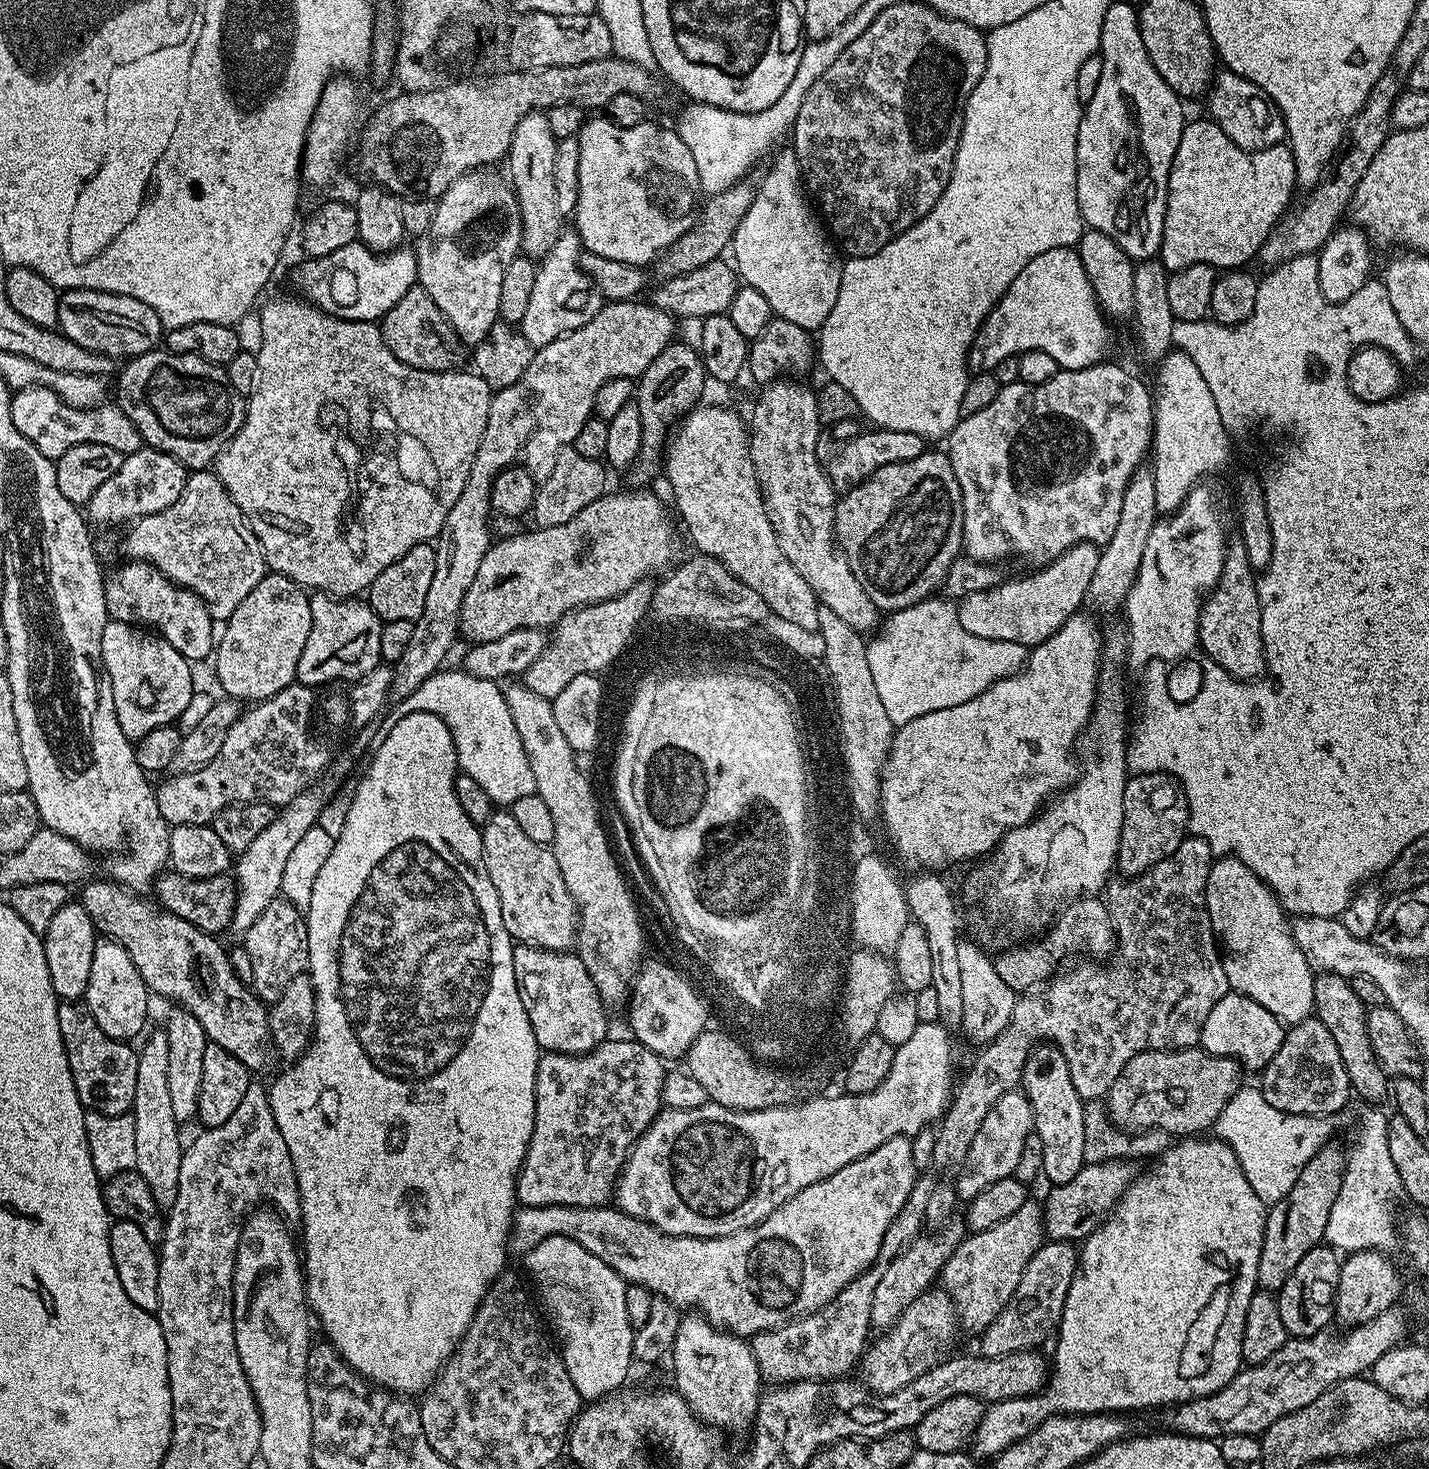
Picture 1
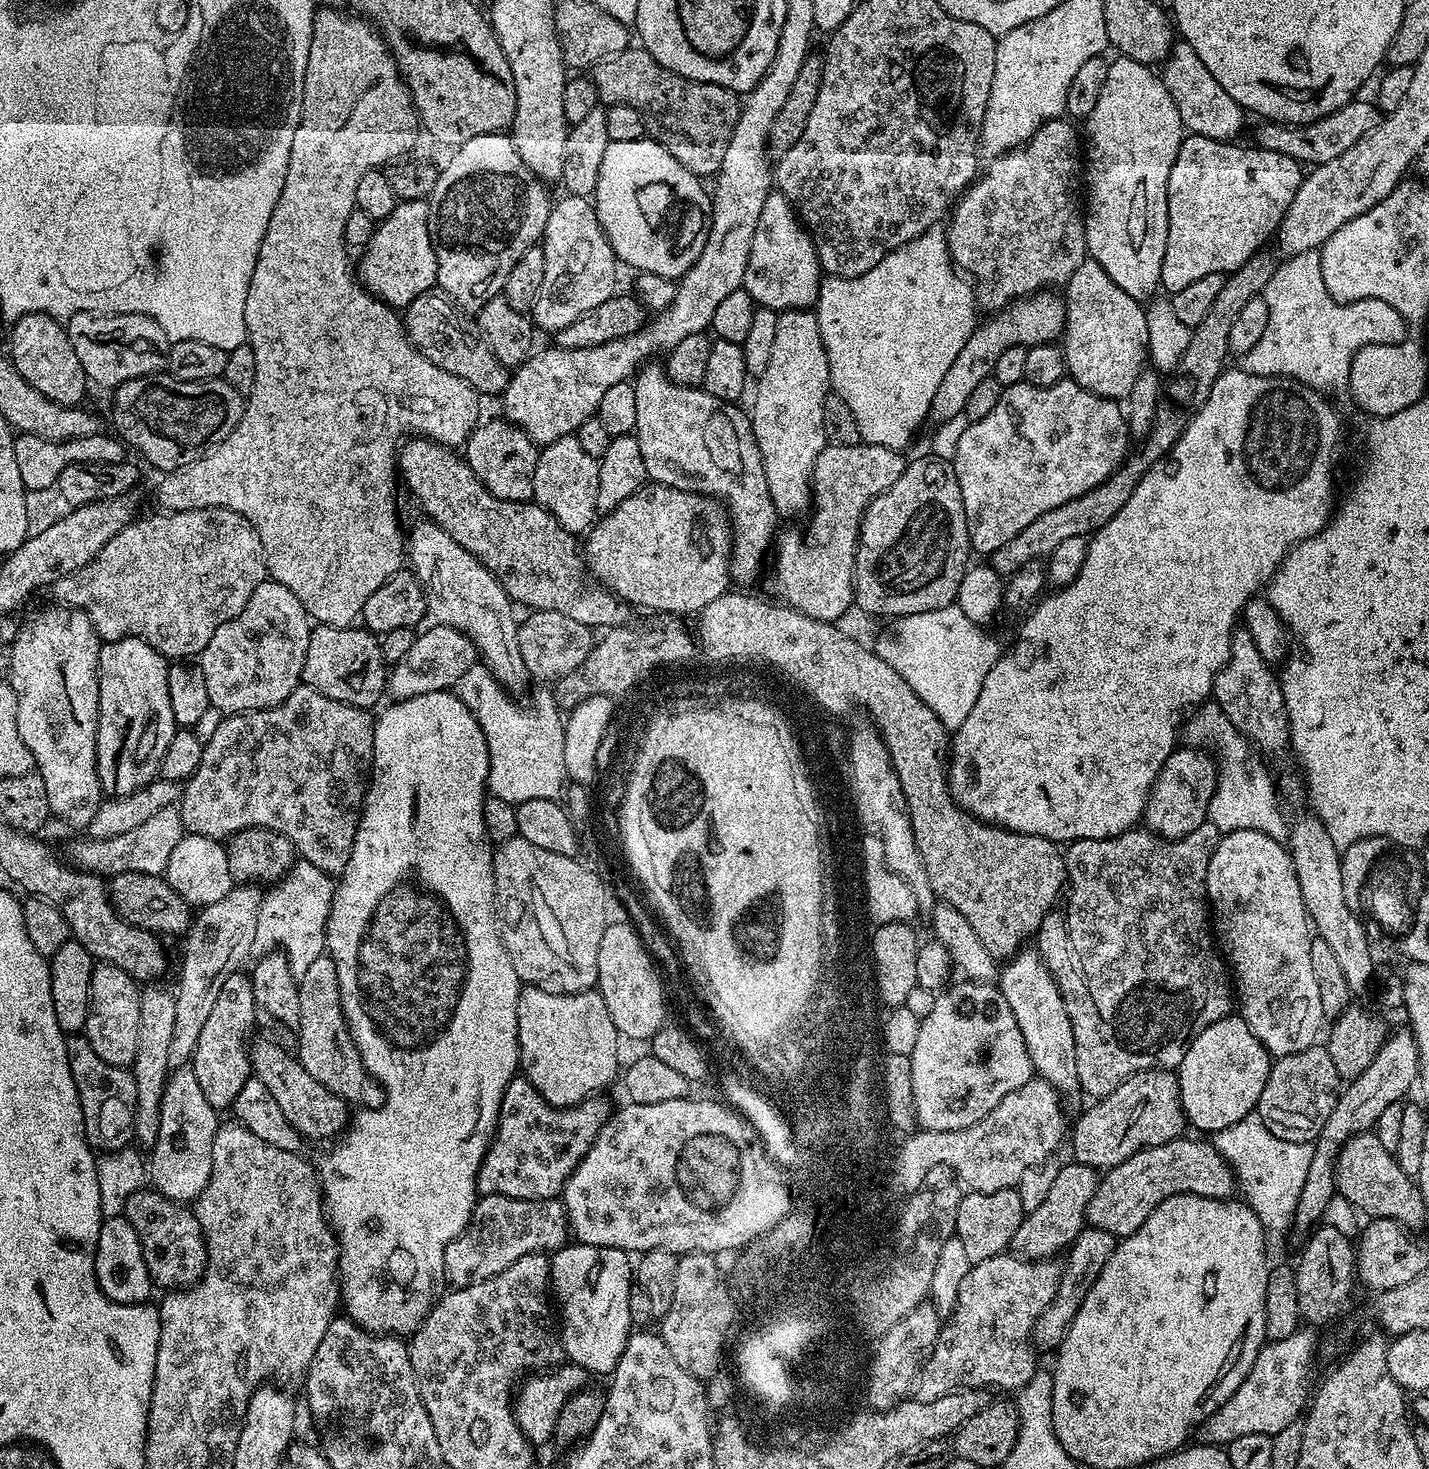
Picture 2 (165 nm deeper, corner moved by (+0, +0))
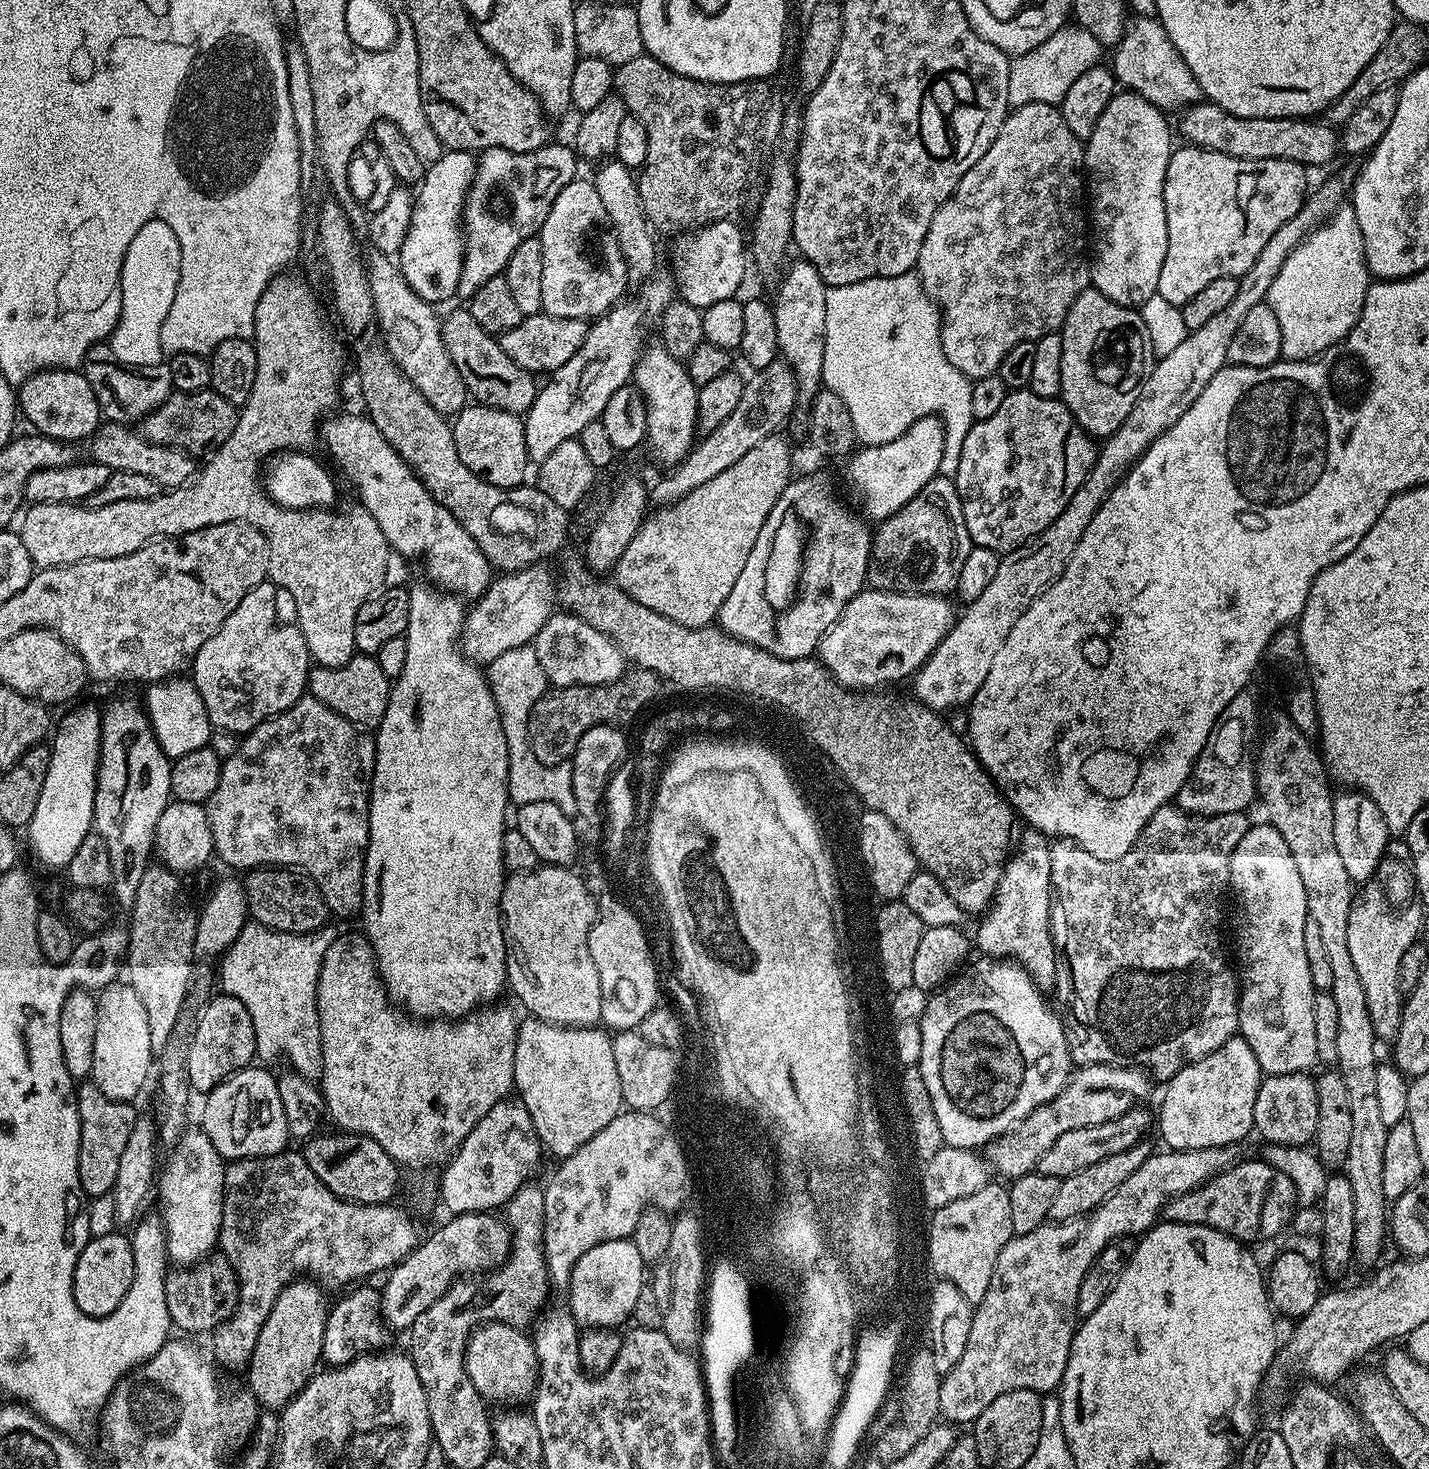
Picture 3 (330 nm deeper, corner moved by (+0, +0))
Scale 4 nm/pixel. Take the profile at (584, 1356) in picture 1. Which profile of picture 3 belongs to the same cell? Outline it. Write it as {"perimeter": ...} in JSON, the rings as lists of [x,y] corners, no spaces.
{"perimeter":[[[631,1239],[611,1240],[594,1246],[594,1250],[586,1250],[578,1260],[572,1277],[569,1278],[567,1305],[581,1329],[615,1328],[631,1317],[634,1306],[638,1302],[638,1294],[646,1286],[646,1262],[642,1254],[638,1254],[638,1246]]]}

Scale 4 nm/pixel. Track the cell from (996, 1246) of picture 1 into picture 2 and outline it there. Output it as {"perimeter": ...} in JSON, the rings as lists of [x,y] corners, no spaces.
{"perimeter":[[[1075,1162],[1065,1163],[1058,1170],[1058,1179],[1046,1193],[1042,1206],[1025,1215],[1022,1226],[1018,1226],[1014,1234],[1011,1247],[1030,1260],[1047,1260],[1055,1257],[1055,1252],[1063,1253],[1086,1226],[1086,1206],[1090,1206],[1090,1198],[1094,1198],[1097,1183],[1097,1169]]]}

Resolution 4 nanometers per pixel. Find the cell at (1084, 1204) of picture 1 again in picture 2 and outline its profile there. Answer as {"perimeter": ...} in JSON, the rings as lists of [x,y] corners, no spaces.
{"perimeter":[[[1181,1138],[1166,1142],[1162,1146],[1147,1148],[1126,1158],[1126,1162],[1107,1169],[1099,1177],[1094,1190],[1094,1198],[1090,1198],[1090,1206],[1086,1206],[1087,1223],[1098,1230],[1106,1230],[1112,1236],[1123,1238],[1134,1234],[1134,1230],[1138,1230],[1138,1226],[1142,1226],[1142,1222],[1146,1222],[1146,1218],[1150,1218],[1152,1211],[1171,1196],[1189,1192],[1195,1196],[1205,1196],[1215,1200],[1227,1200],[1235,1197],[1238,1192],[1238,1181],[1236,1175],[1232,1173],[1232,1167],[1226,1162],[1226,1158],[1222,1158],[1215,1143],[1208,1141],[1207,1144],[1204,1141],[1207,1139],[1196,1139],[1200,1140]]]}

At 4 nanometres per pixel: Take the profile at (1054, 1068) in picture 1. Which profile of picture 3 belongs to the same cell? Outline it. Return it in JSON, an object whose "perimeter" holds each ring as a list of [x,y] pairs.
{"perimeter":[[[1025,827],[1019,833],[1018,839],[1014,844],[1014,851],[1008,858],[1008,863],[1004,866],[1004,874],[1000,879],[998,886],[996,887],[996,898],[988,906],[987,912],[983,915],[981,920],[984,920],[980,924],[980,929],[976,932],[976,938],[974,936],[974,944],[978,949],[980,947],[979,955],[984,958],[995,958],[997,960],[1011,960],[1024,968],[1029,974],[1030,978],[1036,983],[1036,987],[1041,990],[1048,990],[1055,985],[1056,982],[1056,947],[1052,941],[1052,887],[1050,886],[1050,850],[1052,849],[1049,837],[1044,833],[1036,831],[1034,828]]]}

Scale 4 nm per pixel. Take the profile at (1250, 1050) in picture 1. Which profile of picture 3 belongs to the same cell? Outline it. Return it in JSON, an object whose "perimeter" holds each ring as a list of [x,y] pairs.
{"perimeter":[[[1239,1034],[1218,1050],[1188,1064],[1167,1081],[1168,1089],[1160,1104],[1158,1128],[1160,1124],[1160,1136],[1168,1143],[1165,1145],[1174,1152],[1239,1145],[1239,1140],[1253,1131],[1254,1098],[1258,1098],[1261,1079],[1258,1058]]]}

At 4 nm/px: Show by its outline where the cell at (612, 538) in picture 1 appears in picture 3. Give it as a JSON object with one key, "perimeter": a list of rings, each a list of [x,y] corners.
{"perimeter":[[[782,435],[763,438],[728,470],[690,491],[676,504],[653,511],[638,534],[634,534],[630,546],[626,546],[622,558],[618,558],[614,583],[630,594],[634,602],[650,606],[662,618],[670,618],[687,628],[709,627],[719,617],[722,602],[726,602],[730,590],[734,590],[734,582],[738,582],[738,574],[742,574],[746,558],[750,558],[750,550],[754,550],[754,542],[758,542],[758,534],[762,534],[762,526],[770,518],[770,510],[774,510],[774,504],[782,498],[782,490],[793,479],[792,448]]]}

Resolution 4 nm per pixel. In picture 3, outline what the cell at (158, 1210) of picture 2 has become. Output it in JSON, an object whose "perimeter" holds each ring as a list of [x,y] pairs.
{"perimeter":[[[212,1254],[206,1262],[191,1267],[177,1267],[169,1271],[164,1280],[166,1286],[166,1306],[170,1310],[170,1318],[181,1333],[205,1332],[211,1334],[221,1328],[234,1314],[240,1301],[240,1283],[236,1277],[234,1266],[223,1254]]]}

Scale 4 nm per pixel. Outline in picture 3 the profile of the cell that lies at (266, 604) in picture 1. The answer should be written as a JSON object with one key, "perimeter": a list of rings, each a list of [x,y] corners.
{"perimeter":[[[265,582],[254,586],[238,606],[234,614],[222,622],[222,626],[198,650],[196,657],[190,661],[190,679],[196,684],[198,693],[205,702],[206,714],[213,729],[247,734],[258,725],[280,716],[287,708],[293,708],[305,695],[308,687],[310,657],[308,644],[295,623],[283,624],[280,621],[280,608],[276,605],[278,589],[275,584]]]}

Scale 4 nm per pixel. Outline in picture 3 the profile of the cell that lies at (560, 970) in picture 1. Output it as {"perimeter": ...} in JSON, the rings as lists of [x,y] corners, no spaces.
{"perimeter":[[[528,1018],[516,1033],[514,1068],[518,1099],[530,1114],[545,1153],[553,1152],[556,1158],[574,1155],[622,1111],[612,1036],[603,1027],[563,1028]]]}

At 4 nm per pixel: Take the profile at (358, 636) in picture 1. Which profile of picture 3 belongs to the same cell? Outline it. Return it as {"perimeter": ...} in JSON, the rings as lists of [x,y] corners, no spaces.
{"perimeter":[[[357,654],[341,668],[313,667],[308,673],[307,691],[330,706],[330,710],[342,714],[342,718],[356,725],[357,729],[376,730],[386,714],[390,681],[386,674],[382,674],[382,666],[378,666],[375,655]]]}

